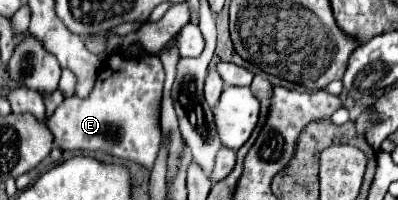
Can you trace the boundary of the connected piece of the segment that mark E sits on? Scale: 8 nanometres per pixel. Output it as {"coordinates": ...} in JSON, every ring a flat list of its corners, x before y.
{"coordinates":[[112,54,102,64,94,90,88,98,66,98,46,124,54,134,54,144,62,150,96,150,132,160,152,172,162,144,156,108,160,108,164,68,158,56,146,54,140,60,124,60,120,56,122,54]]}

